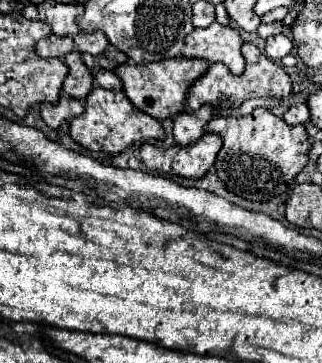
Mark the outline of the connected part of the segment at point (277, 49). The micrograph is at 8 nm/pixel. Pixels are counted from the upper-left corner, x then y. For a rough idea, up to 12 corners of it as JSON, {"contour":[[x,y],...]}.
{"contour":[[284,34],[266,40],[264,54],[270,60],[282,60],[292,50]]}

